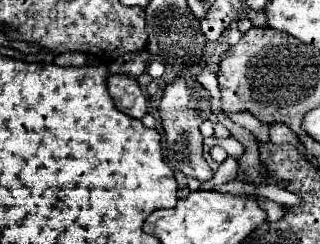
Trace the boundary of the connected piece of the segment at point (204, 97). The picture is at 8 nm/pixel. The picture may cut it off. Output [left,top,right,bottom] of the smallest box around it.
[160,77,214,181]

